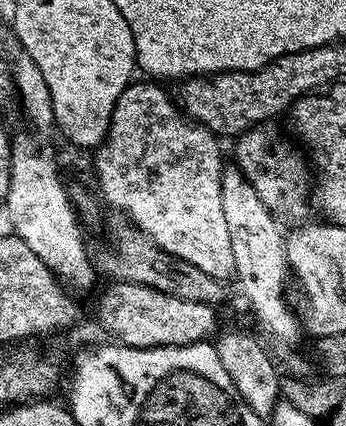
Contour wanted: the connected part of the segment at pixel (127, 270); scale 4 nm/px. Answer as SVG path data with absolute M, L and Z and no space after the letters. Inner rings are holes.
M116 217L108 235L112 238L116 251L104 251L100 256L97 254L94 266L101 276L109 275L109 280L146 285L182 301L204 302L215 307L236 293L233 284L212 278L197 266L190 265L190 261L182 261L166 253L150 236L139 231L133 223L123 217Z

